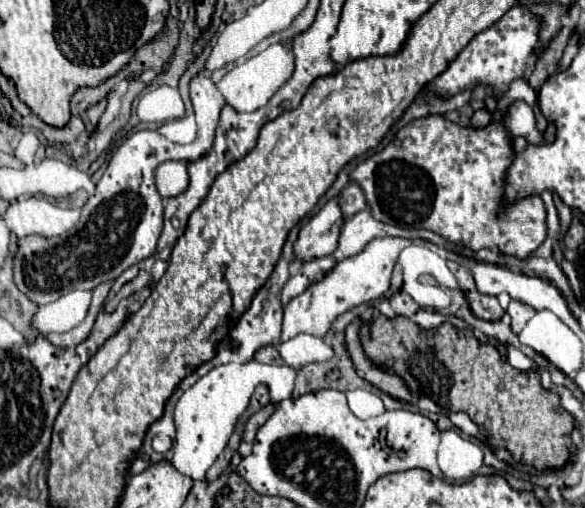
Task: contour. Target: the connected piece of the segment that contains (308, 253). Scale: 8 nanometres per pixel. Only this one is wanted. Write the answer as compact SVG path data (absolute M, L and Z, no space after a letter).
M336 200L326 202L298 232L294 242L294 258L300 262L310 262L314 258L330 256L334 246L338 246L338 230L344 216Z

